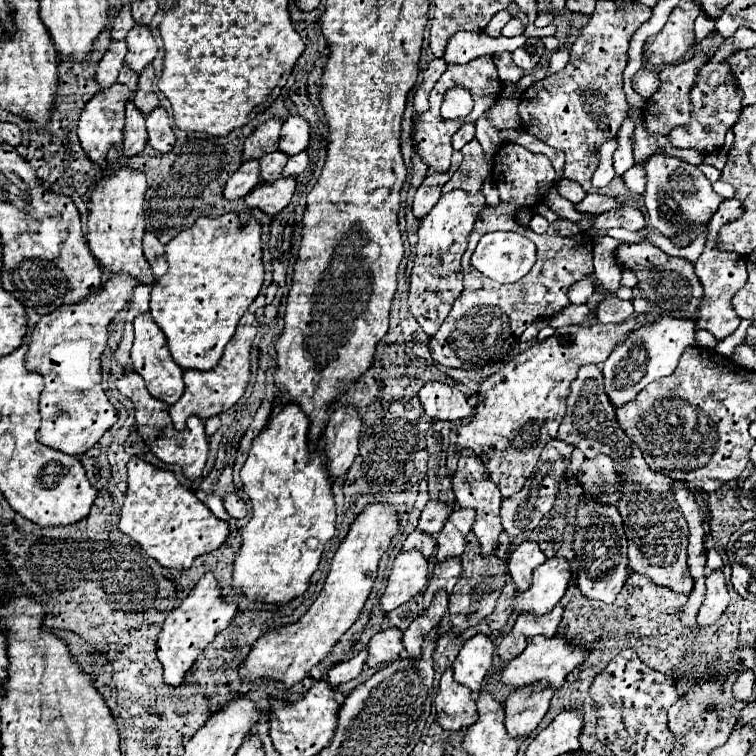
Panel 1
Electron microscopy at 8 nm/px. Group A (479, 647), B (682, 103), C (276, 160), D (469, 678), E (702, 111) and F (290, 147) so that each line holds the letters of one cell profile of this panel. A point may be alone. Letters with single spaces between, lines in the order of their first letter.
A D
B
C
E
F

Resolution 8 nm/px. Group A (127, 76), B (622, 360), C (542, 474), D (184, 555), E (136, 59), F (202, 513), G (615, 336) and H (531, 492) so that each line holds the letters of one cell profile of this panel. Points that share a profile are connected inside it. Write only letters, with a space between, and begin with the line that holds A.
A
B
C H
D F
E
G

